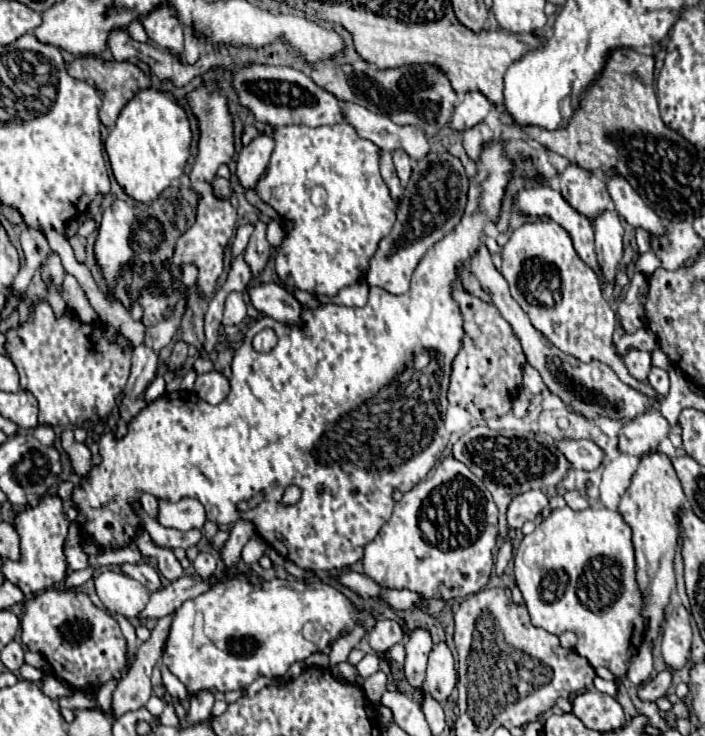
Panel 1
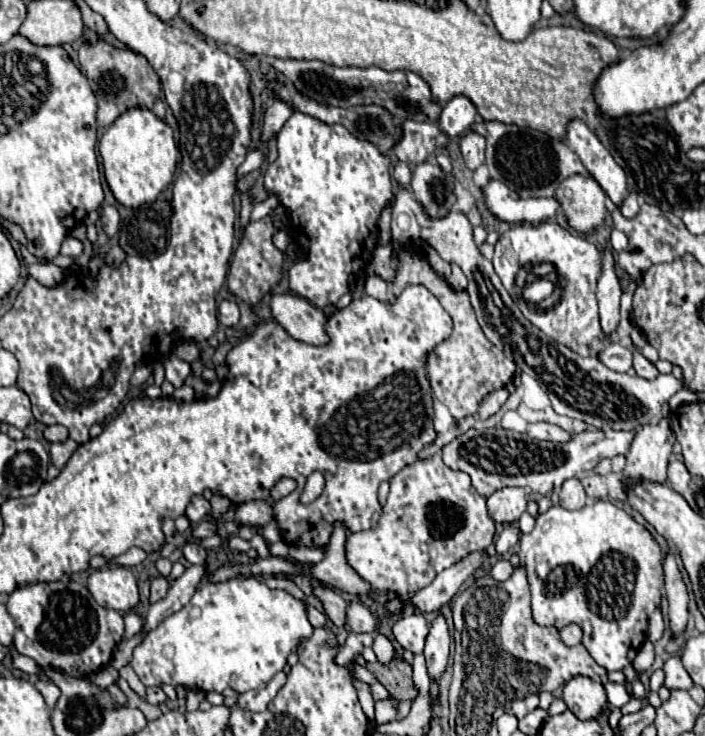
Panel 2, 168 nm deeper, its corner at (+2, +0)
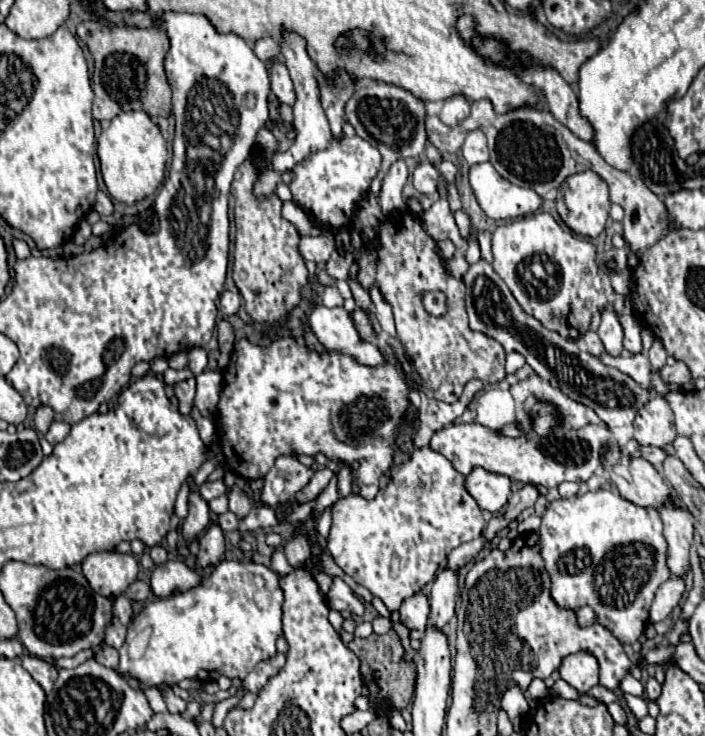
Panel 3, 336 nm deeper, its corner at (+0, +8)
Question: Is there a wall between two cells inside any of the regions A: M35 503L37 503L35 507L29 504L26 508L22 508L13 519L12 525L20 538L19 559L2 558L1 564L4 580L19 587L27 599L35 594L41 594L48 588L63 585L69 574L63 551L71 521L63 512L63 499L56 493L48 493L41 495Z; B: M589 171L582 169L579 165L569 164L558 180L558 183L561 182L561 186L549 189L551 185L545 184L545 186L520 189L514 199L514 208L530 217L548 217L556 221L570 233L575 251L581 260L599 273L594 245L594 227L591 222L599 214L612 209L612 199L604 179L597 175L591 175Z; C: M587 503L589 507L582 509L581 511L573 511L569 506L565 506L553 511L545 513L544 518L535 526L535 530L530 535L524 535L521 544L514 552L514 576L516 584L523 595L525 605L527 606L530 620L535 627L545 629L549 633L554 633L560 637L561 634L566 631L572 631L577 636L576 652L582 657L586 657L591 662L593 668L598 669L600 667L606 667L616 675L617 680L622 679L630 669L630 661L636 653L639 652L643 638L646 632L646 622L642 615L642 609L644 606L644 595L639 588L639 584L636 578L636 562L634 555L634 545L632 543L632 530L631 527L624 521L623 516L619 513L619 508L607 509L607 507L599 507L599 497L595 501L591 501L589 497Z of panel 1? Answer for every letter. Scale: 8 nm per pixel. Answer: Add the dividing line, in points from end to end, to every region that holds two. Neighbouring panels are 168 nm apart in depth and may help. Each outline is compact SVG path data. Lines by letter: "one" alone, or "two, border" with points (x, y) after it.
A: one
B: two, border (558, 188), (560, 194), (590, 222)
C: one

